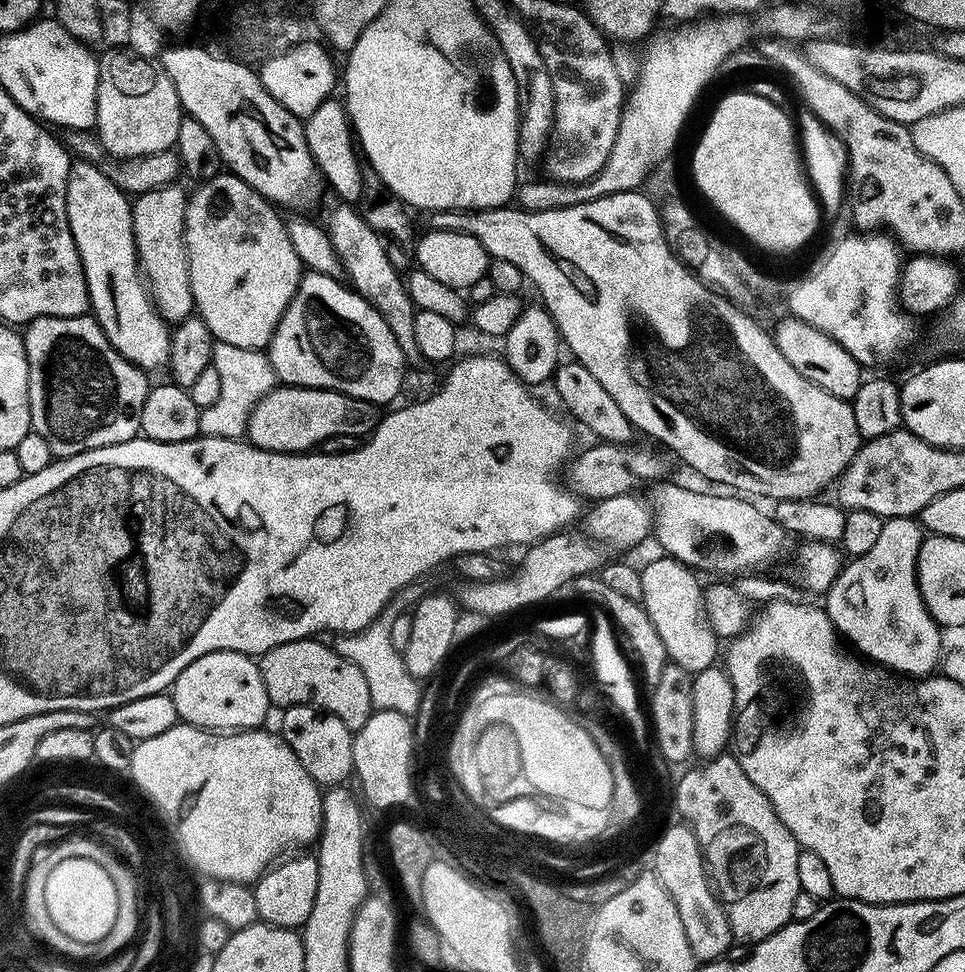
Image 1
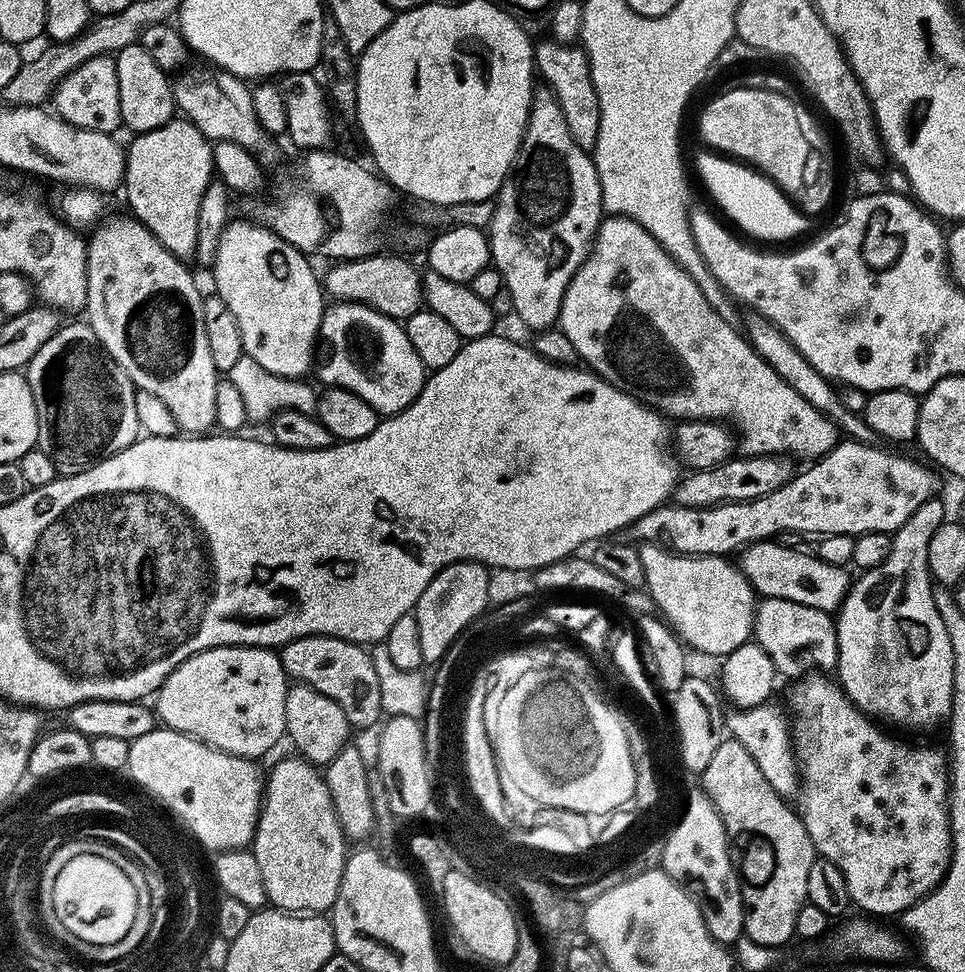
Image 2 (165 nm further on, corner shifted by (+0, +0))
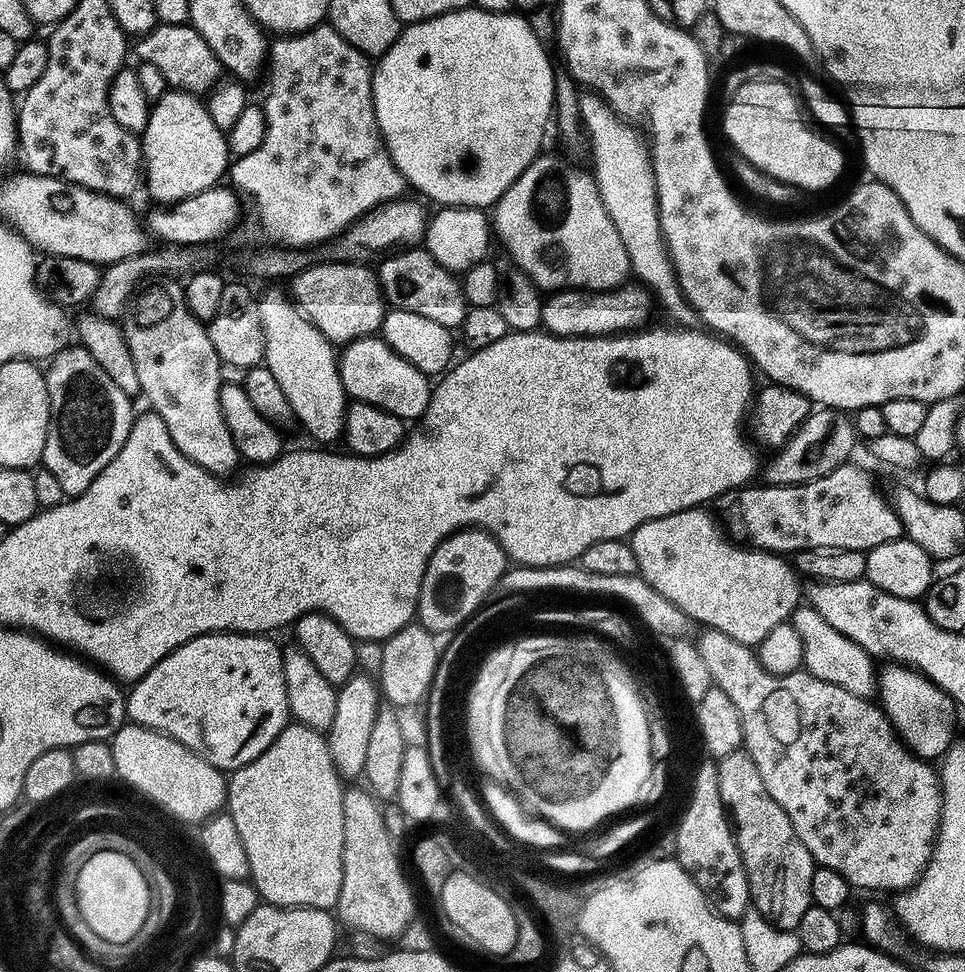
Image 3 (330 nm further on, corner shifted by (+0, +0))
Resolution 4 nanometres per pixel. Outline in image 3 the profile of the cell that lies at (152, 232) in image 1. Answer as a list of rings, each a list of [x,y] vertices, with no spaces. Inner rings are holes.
[[[168,90],[155,100],[142,133],[142,180],[157,205],[173,205],[206,191],[229,168],[227,135],[214,124],[199,95]]]

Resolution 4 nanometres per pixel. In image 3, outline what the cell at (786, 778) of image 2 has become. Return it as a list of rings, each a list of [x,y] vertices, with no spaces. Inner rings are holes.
[[[705,627],[700,637],[695,637],[694,643],[698,654],[702,654],[702,662],[706,670],[710,670],[713,685],[728,695],[730,702],[738,709],[738,718],[742,718],[742,734],[744,735],[743,751],[754,758],[754,766],[758,766],[758,774],[762,774],[762,782],[766,790],[770,790],[770,798],[786,810],[786,818],[794,826],[798,838],[802,838],[802,846],[810,850],[813,861],[821,868],[838,870],[842,878],[853,888],[869,888],[872,892],[892,892],[899,894],[912,887],[916,879],[924,873],[924,868],[930,862],[932,849],[936,846],[936,835],[940,833],[940,811],[942,810],[943,794],[940,792],[939,771],[929,761],[915,756],[903,740],[892,729],[884,709],[871,699],[850,694],[850,690],[842,690],[842,686],[834,686],[830,682],[822,682],[822,678],[814,678],[807,670],[791,672],[785,676],[775,676],[765,670],[759,655],[749,645],[730,638],[730,634],[722,634],[722,630]]]

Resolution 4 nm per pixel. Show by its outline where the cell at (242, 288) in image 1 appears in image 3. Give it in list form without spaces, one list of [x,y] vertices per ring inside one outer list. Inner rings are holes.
[[[268,292],[259,301],[266,338],[264,364],[286,393],[298,424],[300,420],[301,426],[314,439],[328,446],[331,440],[339,441],[344,430],[346,393],[340,377],[338,352],[332,341],[305,318],[285,293],[284,296],[280,292]]]

